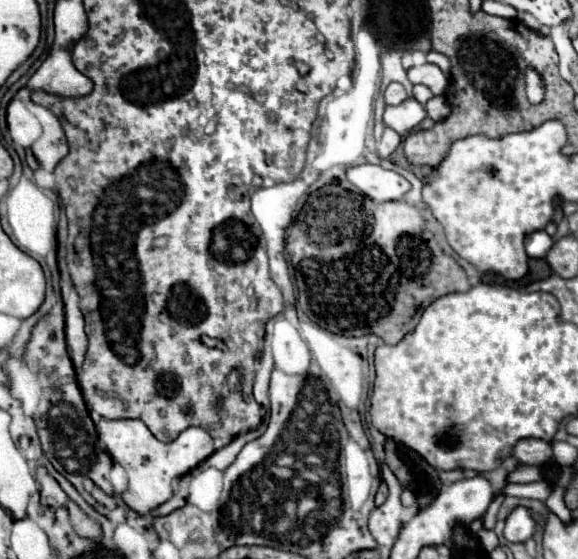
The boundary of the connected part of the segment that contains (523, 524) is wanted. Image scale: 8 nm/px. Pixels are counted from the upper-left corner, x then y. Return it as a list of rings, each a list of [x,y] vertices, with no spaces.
[[[514,507],[510,511],[510,515],[506,517],[506,527],[504,527],[504,537],[510,543],[524,543],[526,539],[530,539],[536,531],[536,521],[530,513],[528,507]]]

